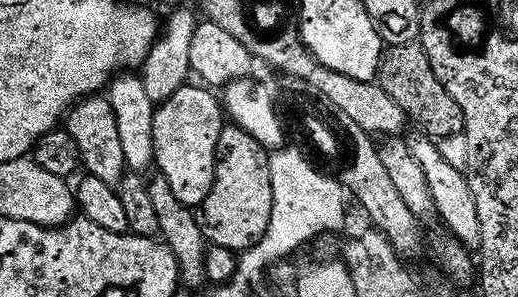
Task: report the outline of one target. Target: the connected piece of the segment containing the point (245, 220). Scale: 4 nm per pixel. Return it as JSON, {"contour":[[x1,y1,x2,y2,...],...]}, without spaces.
{"contour":[[223,124,212,187,196,212,200,231,211,245,241,251,255,245,268,231,268,219,272,219,270,153,236,124]]}

